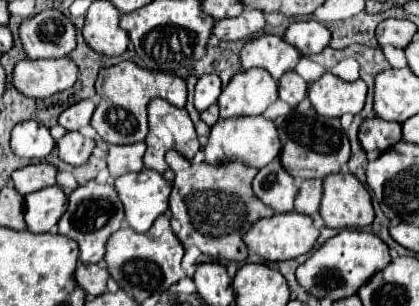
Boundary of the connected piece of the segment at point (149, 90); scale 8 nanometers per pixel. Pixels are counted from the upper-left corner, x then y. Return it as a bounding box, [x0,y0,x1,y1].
[91,61,187,145]

